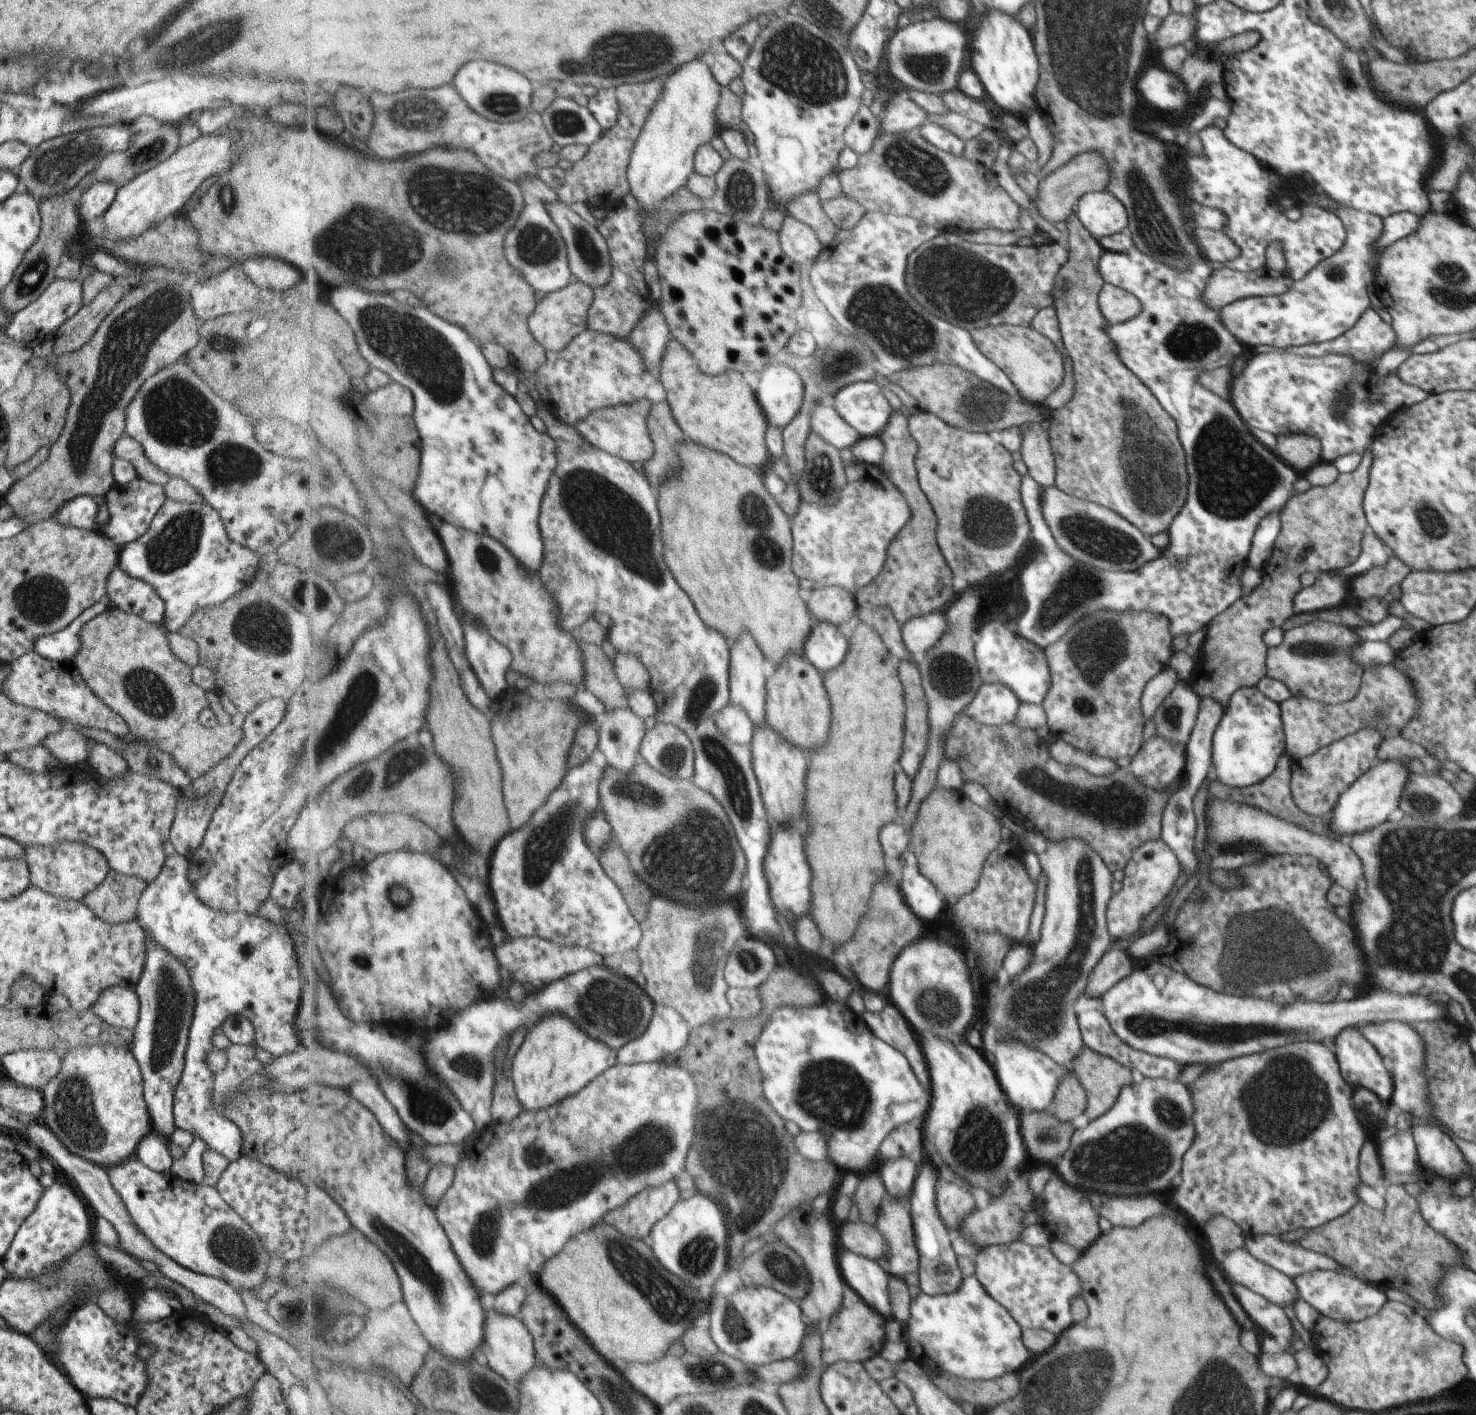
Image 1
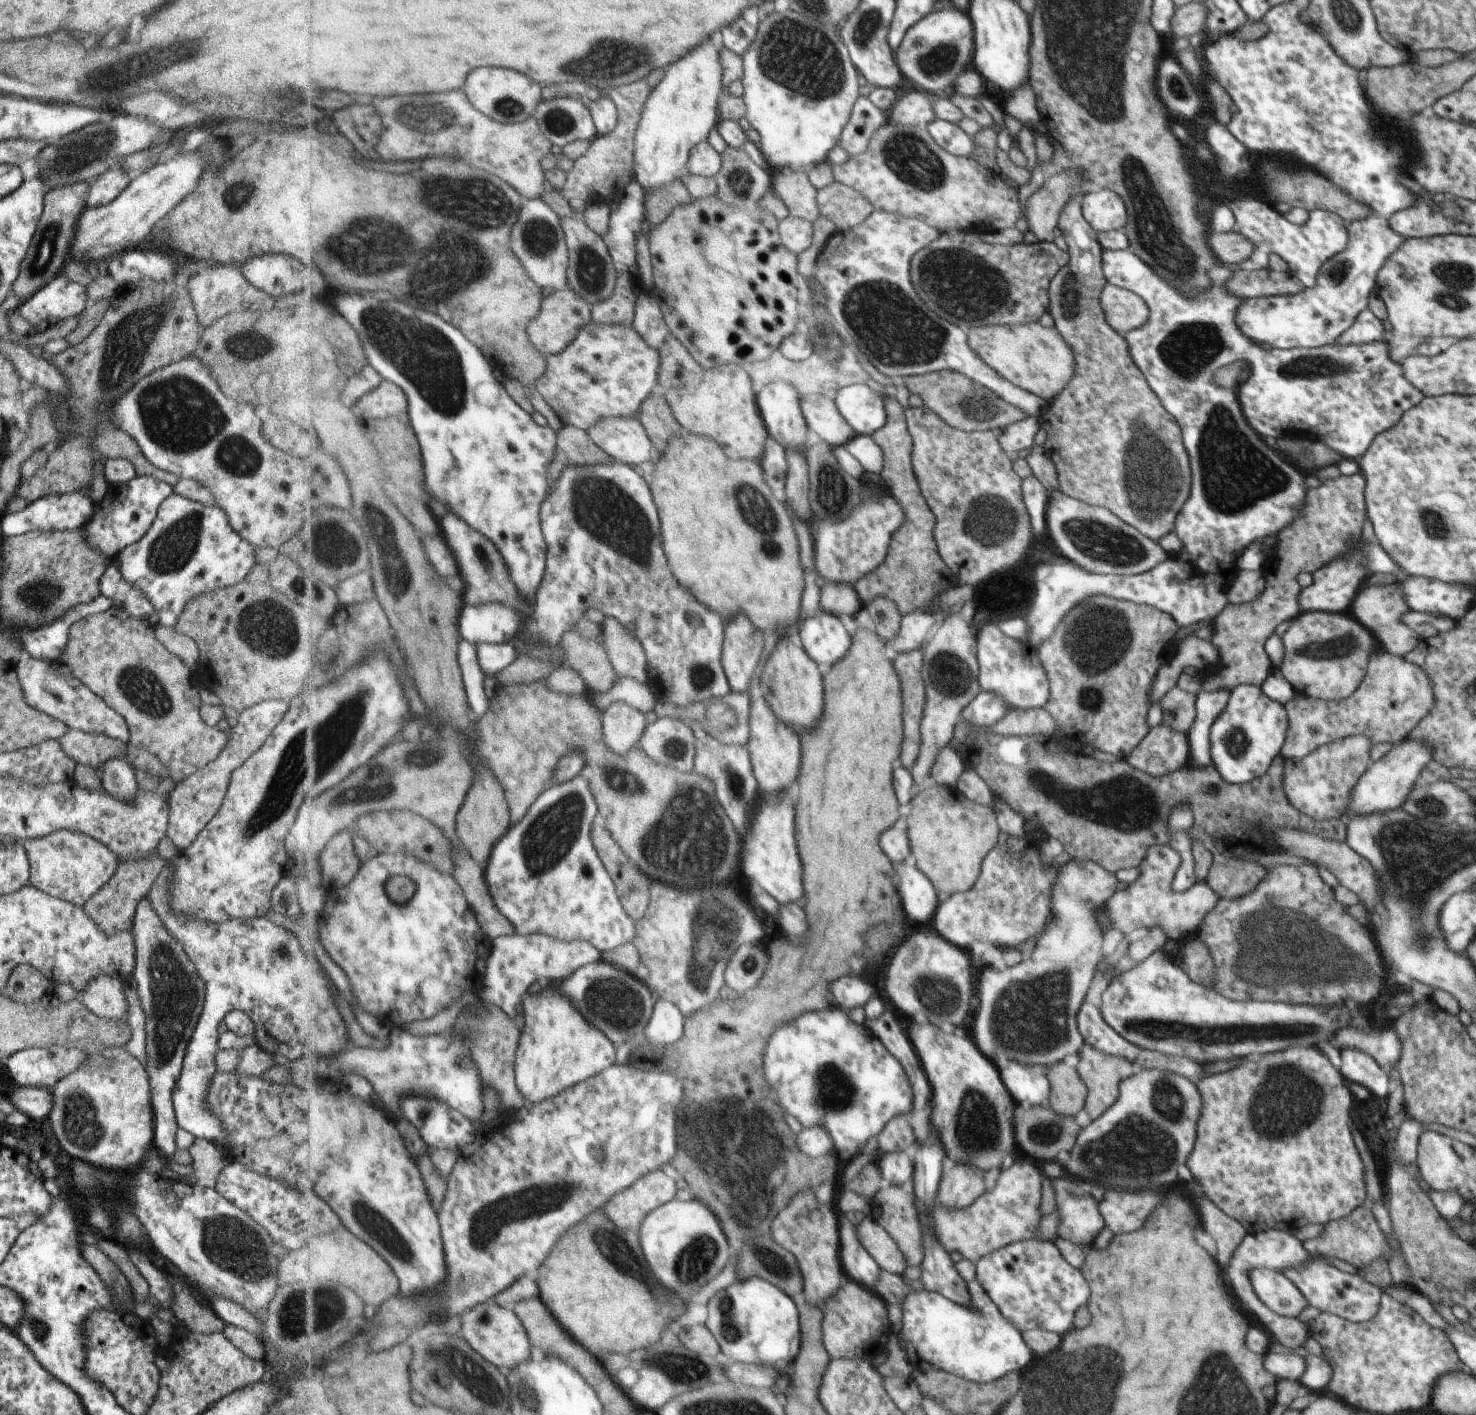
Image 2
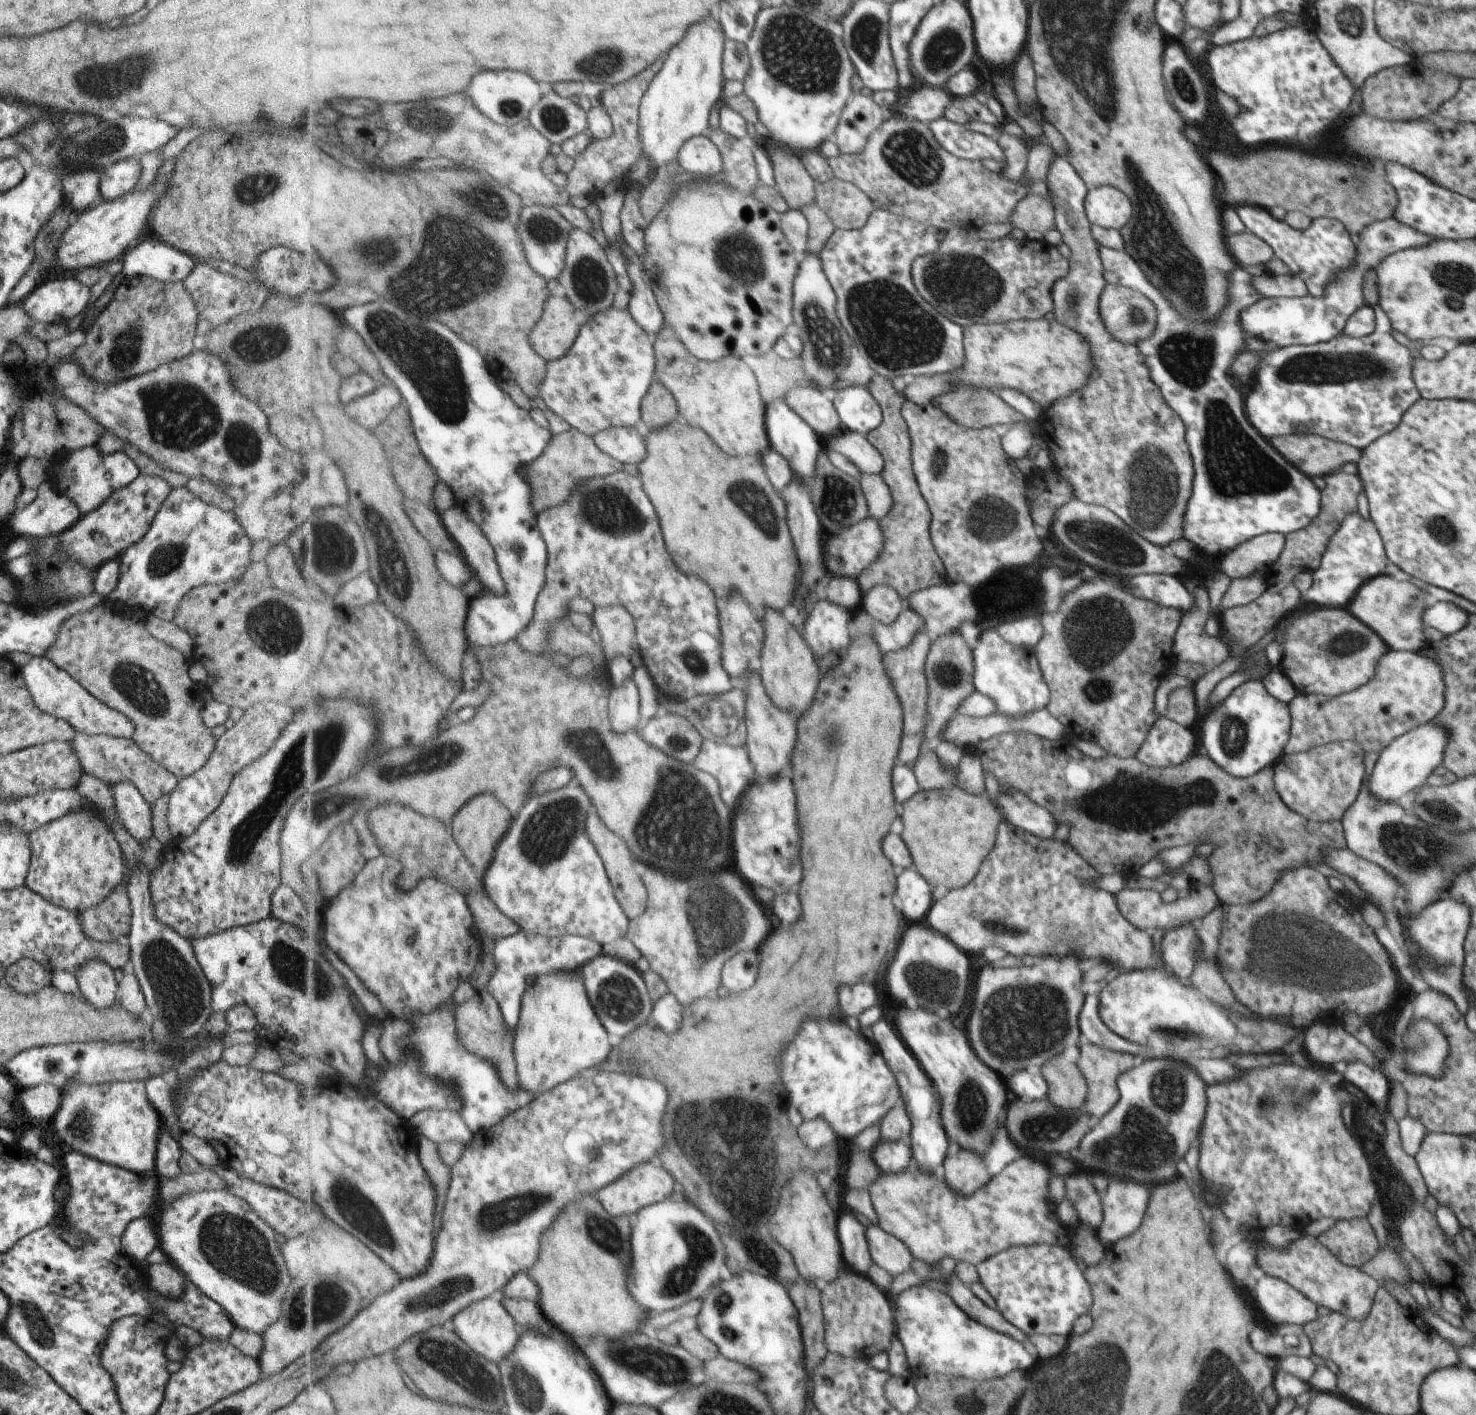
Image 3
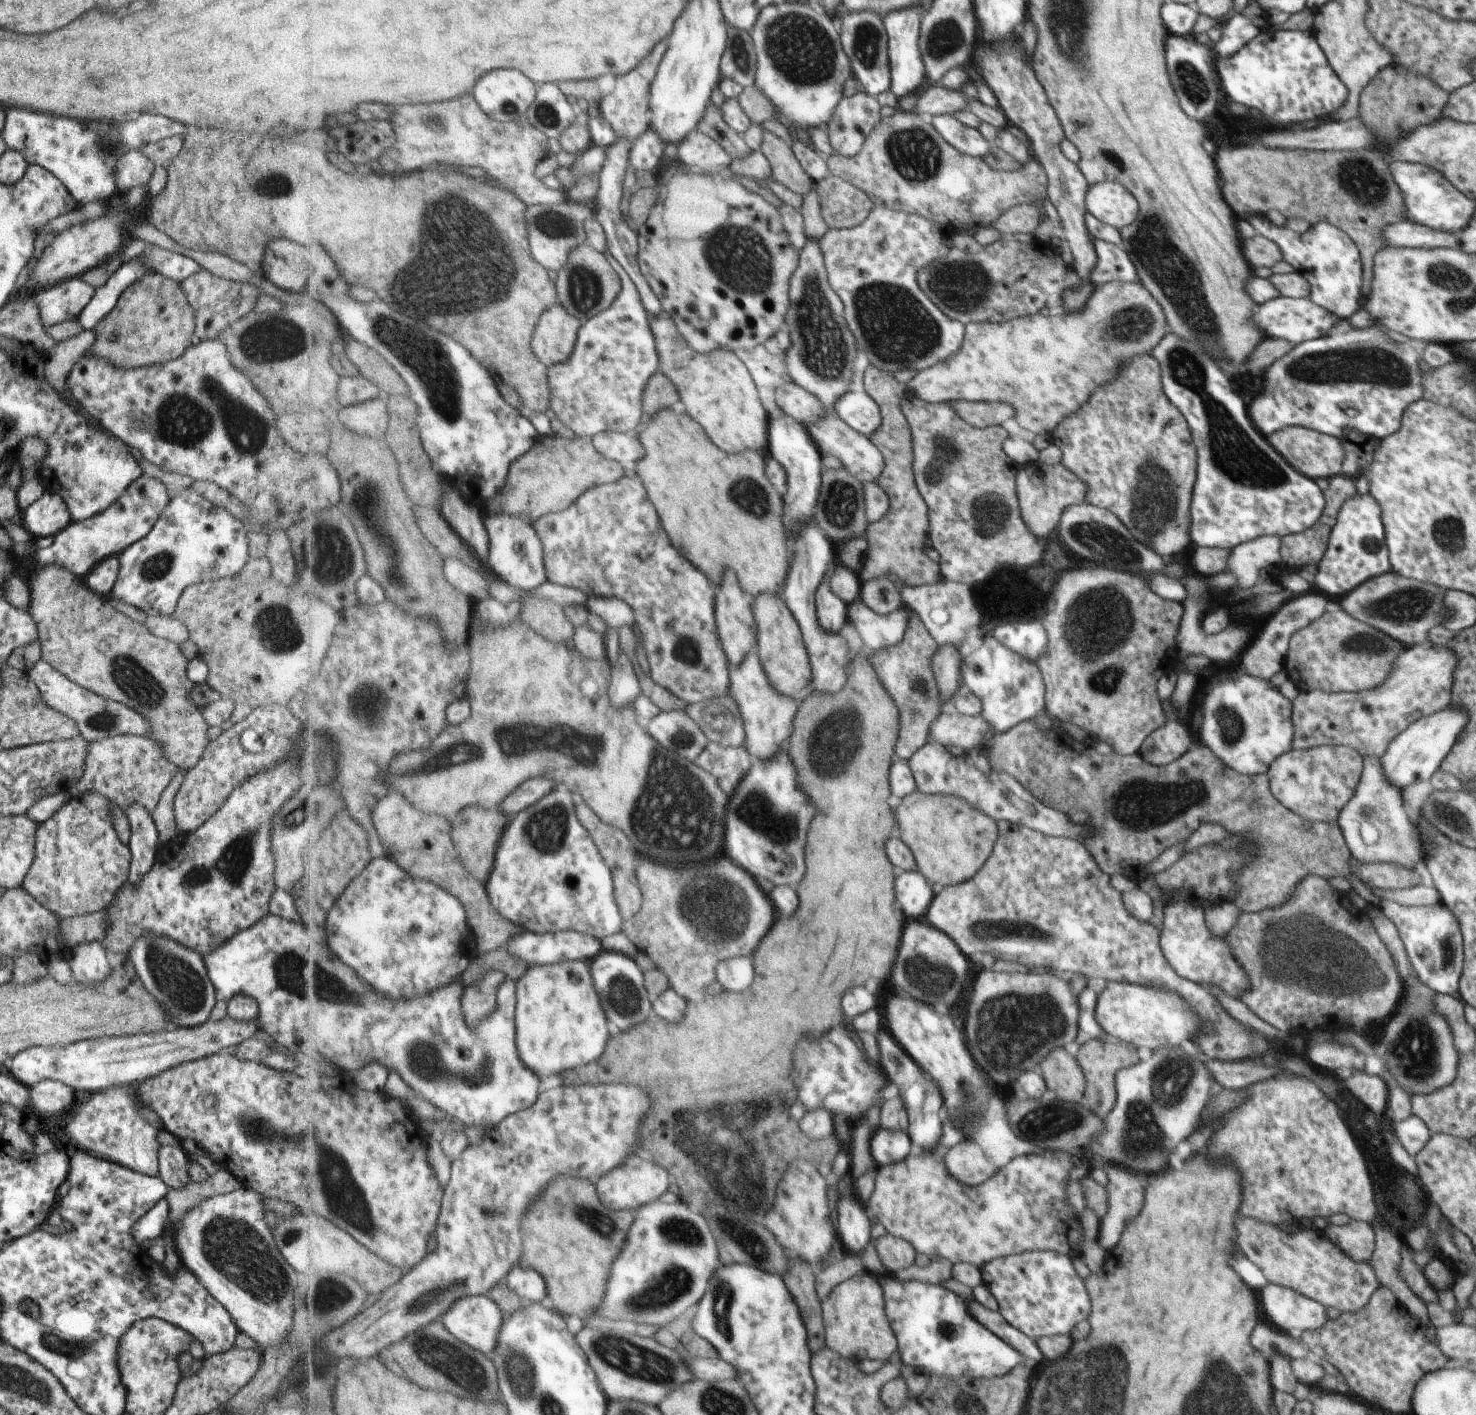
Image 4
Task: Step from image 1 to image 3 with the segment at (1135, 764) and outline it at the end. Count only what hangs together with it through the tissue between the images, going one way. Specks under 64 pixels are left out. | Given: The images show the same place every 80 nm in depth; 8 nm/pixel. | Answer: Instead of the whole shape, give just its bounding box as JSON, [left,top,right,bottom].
[1135,716,1195,768]

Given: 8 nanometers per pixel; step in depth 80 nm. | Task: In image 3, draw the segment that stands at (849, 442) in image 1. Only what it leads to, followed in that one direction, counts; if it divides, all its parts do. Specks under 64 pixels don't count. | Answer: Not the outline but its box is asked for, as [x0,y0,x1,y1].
[785,387,846,439]

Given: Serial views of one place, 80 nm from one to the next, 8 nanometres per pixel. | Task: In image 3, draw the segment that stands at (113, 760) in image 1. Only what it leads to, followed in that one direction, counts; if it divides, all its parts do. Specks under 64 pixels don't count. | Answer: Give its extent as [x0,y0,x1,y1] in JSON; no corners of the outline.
[111,780,152,845]

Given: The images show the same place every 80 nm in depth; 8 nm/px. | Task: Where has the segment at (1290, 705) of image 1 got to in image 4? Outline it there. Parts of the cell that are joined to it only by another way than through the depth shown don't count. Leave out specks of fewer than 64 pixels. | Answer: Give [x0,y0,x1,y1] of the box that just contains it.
[1292,640,1457,758]

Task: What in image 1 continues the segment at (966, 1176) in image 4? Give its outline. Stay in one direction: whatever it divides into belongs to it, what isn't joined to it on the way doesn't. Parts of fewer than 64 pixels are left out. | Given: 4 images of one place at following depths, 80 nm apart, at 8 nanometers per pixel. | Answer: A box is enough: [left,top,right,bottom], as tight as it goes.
[936,1168,975,1235]

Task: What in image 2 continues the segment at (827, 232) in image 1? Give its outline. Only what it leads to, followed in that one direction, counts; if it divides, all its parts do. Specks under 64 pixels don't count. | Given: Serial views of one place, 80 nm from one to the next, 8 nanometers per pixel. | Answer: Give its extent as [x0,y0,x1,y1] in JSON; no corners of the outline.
[773,170,821,224]

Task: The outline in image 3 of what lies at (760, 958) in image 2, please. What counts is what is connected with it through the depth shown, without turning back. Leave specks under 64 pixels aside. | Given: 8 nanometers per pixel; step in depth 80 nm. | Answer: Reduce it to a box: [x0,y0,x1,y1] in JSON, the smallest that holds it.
[723,952,759,992]

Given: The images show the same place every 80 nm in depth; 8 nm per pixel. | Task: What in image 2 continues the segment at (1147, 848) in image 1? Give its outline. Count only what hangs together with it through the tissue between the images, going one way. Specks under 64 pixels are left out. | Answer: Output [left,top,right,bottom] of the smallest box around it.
[1106,845,1218,940]

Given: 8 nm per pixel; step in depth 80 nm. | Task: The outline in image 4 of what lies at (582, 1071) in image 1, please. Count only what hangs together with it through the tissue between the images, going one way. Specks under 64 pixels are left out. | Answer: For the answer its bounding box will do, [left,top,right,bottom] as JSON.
[516,962,611,1074]

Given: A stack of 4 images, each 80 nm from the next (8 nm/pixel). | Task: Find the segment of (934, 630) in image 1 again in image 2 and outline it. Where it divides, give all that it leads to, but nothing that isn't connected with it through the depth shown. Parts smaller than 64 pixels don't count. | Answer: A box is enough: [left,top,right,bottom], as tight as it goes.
[885,610,936,654]

